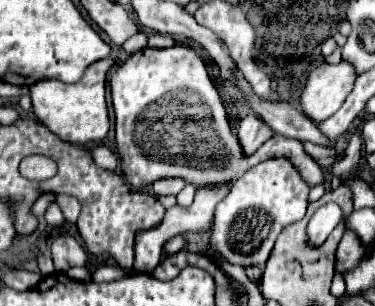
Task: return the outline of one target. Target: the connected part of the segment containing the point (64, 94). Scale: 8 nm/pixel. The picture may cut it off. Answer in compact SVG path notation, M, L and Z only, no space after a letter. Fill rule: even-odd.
M103 58L93 64L83 76L83 80L75 84L65 84L61 80L41 80L39 84L33 84L29 90L33 94L33 112L35 116L61 140L75 142L75 144L87 144L103 140L111 128L109 122L109 108L105 100L105 82L107 72L117 64L115 58Z

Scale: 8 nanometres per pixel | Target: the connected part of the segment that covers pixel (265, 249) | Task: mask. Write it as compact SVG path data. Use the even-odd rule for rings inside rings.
M269 158L249 168L215 210L211 246L223 260L239 266L265 266L271 248L283 228L301 220L307 212L311 186L301 178L289 158Z

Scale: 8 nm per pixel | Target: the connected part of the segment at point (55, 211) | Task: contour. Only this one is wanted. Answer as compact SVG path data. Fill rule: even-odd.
M53 202L53 204L49 204L49 208L47 208L47 212L45 212L45 220L47 220L47 224L51 224L51 226L61 226L63 224L63 214L61 214L61 210L59 210L59 206Z

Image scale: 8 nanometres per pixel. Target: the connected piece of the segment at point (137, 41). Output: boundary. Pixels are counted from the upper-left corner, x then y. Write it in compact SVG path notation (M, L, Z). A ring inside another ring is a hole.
M141 30L135 36L131 36L129 40L123 42L123 50L125 50L127 56L133 56L133 54L141 52L145 46L147 46L147 36Z

